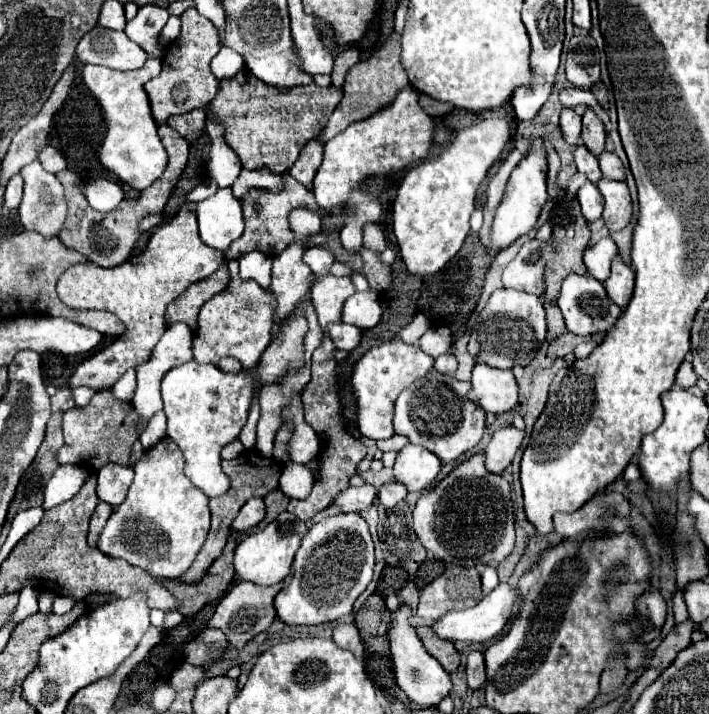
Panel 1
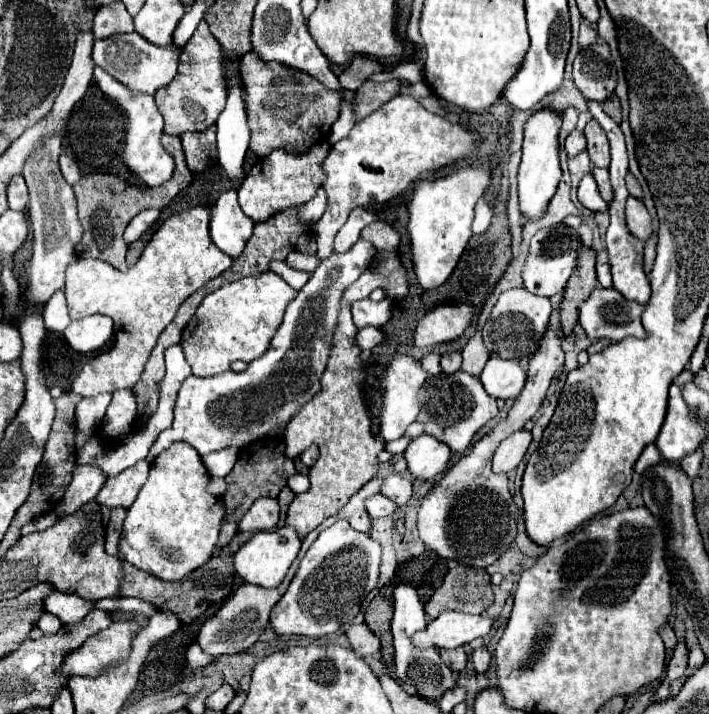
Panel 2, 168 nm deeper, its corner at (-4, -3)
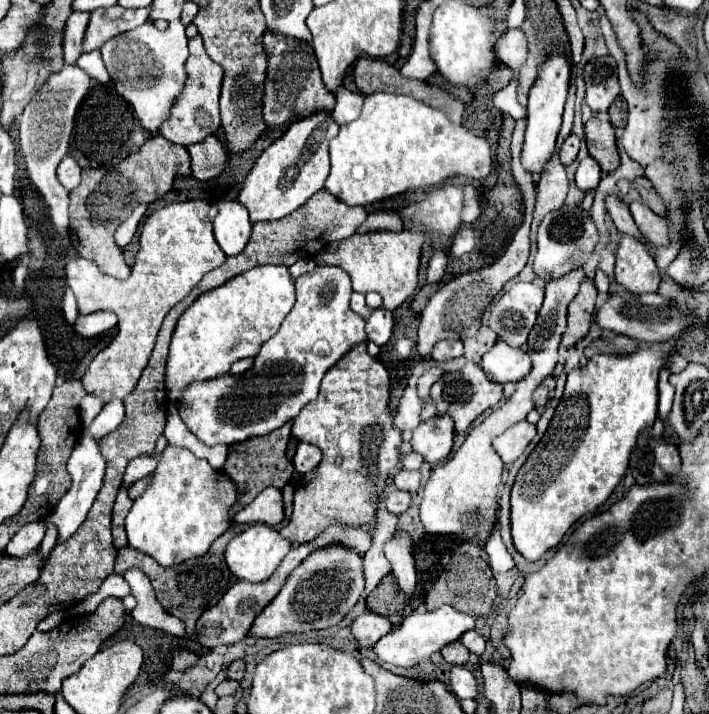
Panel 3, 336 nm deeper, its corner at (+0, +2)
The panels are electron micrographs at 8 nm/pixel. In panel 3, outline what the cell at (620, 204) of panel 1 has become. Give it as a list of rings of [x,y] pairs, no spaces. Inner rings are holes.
[[[633,202],[629,206],[629,210],[631,210],[631,216],[633,216],[633,220],[645,240],[649,240],[655,246],[667,244],[667,240],[669,240],[667,238],[667,224],[661,216],[657,216],[653,210],[649,210],[641,202]]]

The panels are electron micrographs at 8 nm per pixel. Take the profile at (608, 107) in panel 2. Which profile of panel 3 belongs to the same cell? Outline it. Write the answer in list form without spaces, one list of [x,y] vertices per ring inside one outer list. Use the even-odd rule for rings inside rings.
[[[621,96],[611,104],[609,120],[611,120],[611,124],[615,128],[623,128],[625,126],[625,122],[627,122],[627,104],[625,104],[625,100]]]

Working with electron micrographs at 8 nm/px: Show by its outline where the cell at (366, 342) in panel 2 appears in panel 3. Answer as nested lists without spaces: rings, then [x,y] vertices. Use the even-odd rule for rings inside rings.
[[[385,308],[375,310],[367,318],[365,332],[367,332],[369,342],[375,342],[375,344],[383,346],[391,338],[391,332],[393,332],[393,314],[389,310],[385,310]]]

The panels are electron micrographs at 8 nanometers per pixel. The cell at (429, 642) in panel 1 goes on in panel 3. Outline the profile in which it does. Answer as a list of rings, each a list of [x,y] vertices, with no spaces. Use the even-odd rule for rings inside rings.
[[[457,640],[457,642],[451,642],[451,644],[447,644],[447,646],[443,646],[441,648],[441,656],[443,656],[443,660],[447,662],[447,664],[465,664],[467,662],[467,658],[469,658],[469,650]]]

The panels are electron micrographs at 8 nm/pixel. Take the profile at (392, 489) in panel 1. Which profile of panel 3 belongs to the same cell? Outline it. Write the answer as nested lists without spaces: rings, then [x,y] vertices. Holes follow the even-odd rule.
[[[399,470],[393,478],[395,486],[399,490],[407,490],[407,492],[415,492],[419,488],[419,470]]]

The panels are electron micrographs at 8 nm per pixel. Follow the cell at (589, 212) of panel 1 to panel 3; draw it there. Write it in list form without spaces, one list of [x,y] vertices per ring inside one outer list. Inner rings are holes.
[[[587,156],[585,160],[581,160],[579,168],[575,172],[575,184],[577,184],[577,188],[583,190],[583,192],[591,192],[591,190],[597,188],[599,180],[601,180],[601,168],[599,168],[599,164],[591,156]]]

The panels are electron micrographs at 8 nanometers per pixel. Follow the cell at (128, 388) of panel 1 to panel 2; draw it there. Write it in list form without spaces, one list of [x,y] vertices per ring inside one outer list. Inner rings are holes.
[[[119,389],[113,393],[113,401],[107,407],[105,419],[103,419],[103,433],[111,439],[125,437],[131,431],[131,423],[137,415],[137,403],[131,389]]]

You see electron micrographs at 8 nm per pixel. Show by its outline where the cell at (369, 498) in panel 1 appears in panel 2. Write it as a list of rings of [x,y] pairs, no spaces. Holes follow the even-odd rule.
[[[383,495],[369,497],[365,501],[365,507],[367,507],[371,517],[387,517],[387,515],[393,515],[393,511],[397,509],[395,501],[391,501],[389,497],[383,497]]]

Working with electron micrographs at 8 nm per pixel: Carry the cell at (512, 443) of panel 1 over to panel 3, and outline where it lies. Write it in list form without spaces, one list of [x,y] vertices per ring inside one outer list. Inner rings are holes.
[[[523,420],[519,424],[515,424],[513,428],[509,428],[507,432],[503,432],[501,436],[497,436],[493,440],[493,448],[499,454],[499,458],[509,466],[523,454],[527,444],[533,440],[535,432],[537,432],[535,426],[529,424],[527,420]]]

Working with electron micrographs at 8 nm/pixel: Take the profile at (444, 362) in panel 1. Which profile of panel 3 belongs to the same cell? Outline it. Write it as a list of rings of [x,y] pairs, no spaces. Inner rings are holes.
[[[443,340],[439,344],[435,344],[433,352],[431,352],[431,358],[435,362],[449,362],[453,358],[459,358],[463,354],[463,342],[459,340]]]

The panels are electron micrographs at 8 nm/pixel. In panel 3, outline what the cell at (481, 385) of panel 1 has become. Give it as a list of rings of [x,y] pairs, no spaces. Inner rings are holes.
[[[497,340],[495,346],[483,356],[481,368],[487,378],[497,384],[519,382],[531,370],[531,360],[521,348],[511,348],[509,344],[503,344],[503,340]]]

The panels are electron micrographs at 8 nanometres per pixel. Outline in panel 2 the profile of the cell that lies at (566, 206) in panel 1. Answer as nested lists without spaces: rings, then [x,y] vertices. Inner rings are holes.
[[[581,245],[577,267],[563,291],[563,301],[561,301],[561,325],[565,337],[573,333],[577,319],[579,319],[579,305],[593,293],[597,287],[597,275],[595,275],[595,251]]]

